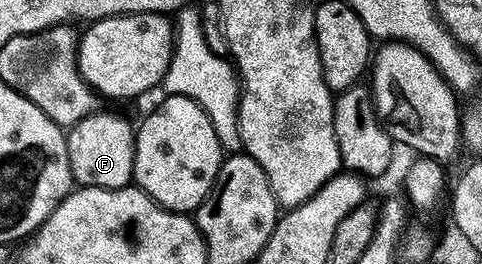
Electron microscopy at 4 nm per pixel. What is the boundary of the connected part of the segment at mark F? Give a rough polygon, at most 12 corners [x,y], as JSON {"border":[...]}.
{"border":[[90,113],[66,130],[79,187],[126,189],[135,129]]}

